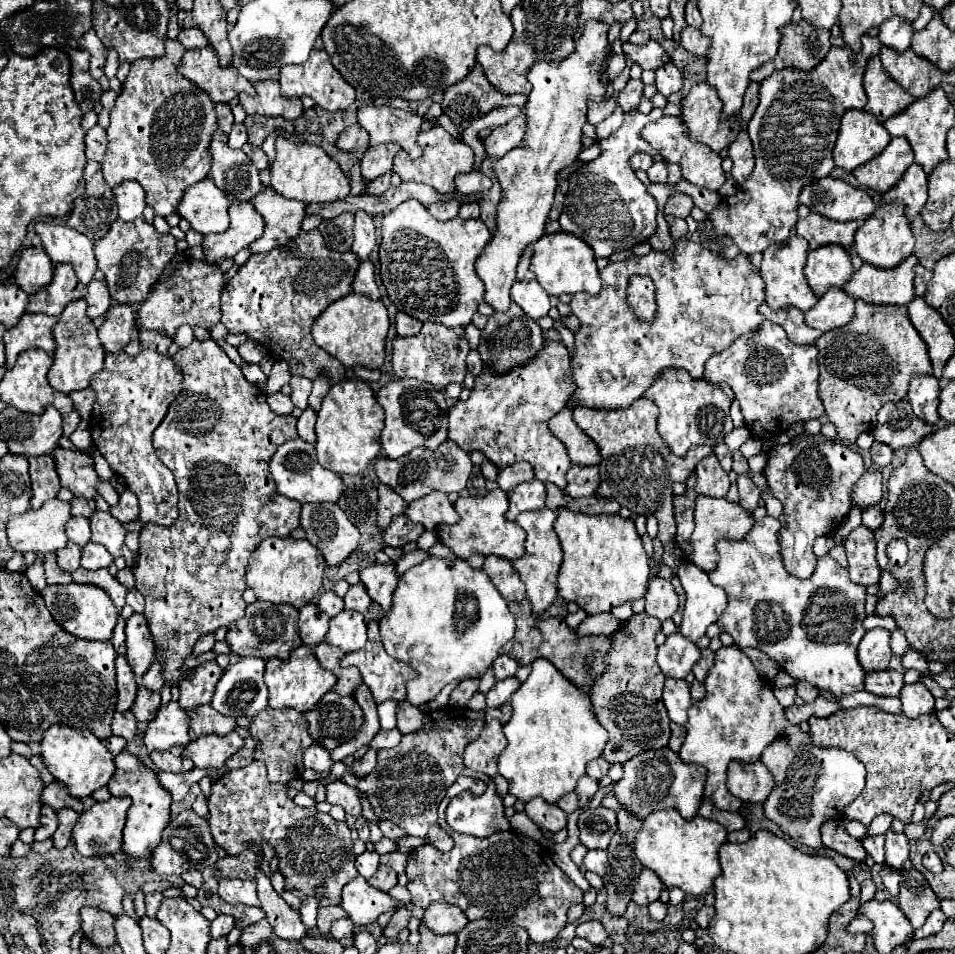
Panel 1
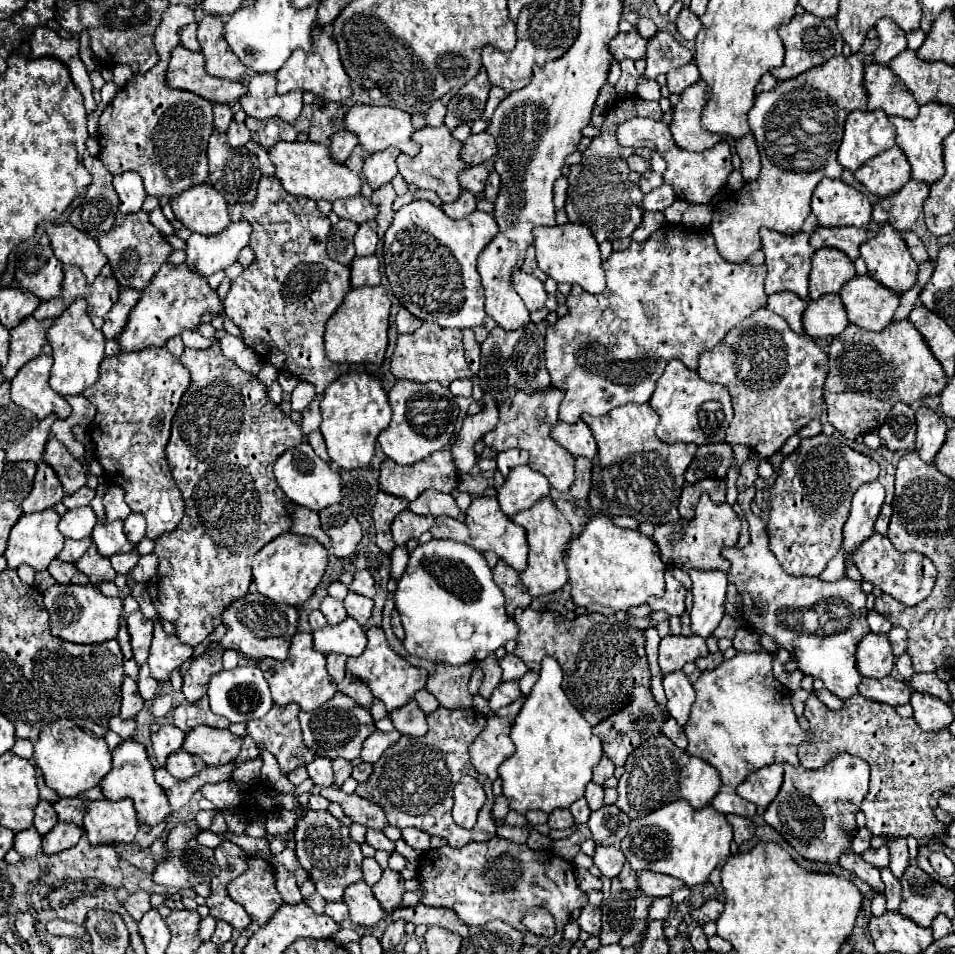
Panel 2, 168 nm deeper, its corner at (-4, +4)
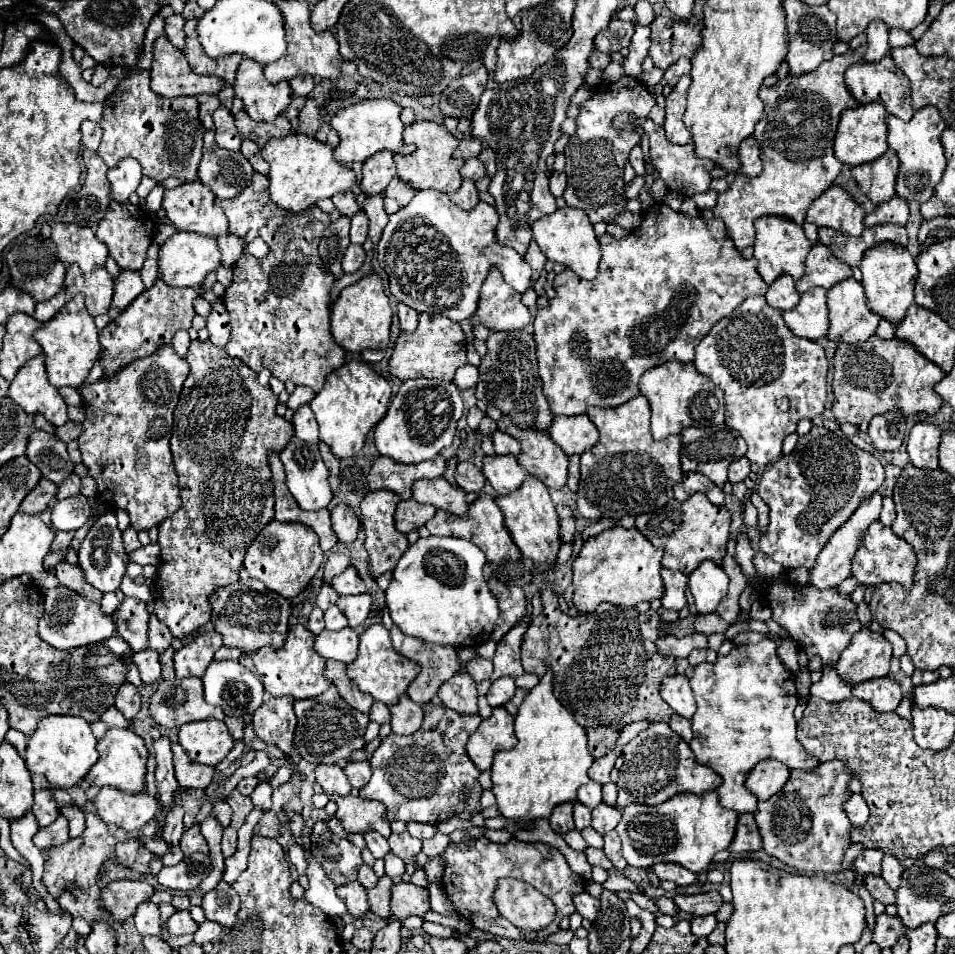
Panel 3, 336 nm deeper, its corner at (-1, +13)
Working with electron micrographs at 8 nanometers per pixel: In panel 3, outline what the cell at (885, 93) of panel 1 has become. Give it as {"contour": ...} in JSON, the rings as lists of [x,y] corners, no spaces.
{"contour":[[[885,55],[877,63],[855,63],[855,65],[851,65],[845,73],[845,83],[847,83],[847,89],[851,91],[851,95],[861,105],[881,101],[885,105],[887,113],[891,113],[903,121],[909,121],[913,117],[913,107],[911,107],[911,97],[909,97],[909,81],[901,73],[901,69],[893,63],[891,55]]]}

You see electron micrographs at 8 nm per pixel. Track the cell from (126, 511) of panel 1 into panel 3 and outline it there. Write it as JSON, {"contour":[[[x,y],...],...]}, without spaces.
{"contour":[[[129,527],[125,533],[123,533],[123,545],[125,545],[125,553],[133,553],[141,547],[139,539],[137,539],[137,531],[133,527]]]}

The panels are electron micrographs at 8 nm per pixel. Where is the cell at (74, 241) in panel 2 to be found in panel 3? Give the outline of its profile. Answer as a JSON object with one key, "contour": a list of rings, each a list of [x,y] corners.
{"contour":[[[55,223],[53,225],[53,241],[57,245],[57,257],[65,263],[77,263],[83,273],[89,273],[95,265],[105,265],[107,247],[95,237],[91,229]]]}

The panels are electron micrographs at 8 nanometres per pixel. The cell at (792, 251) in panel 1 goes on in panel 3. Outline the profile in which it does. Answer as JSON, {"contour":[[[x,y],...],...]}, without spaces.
{"contour":[[[765,215],[755,221],[755,229],[757,229],[757,237],[753,247],[757,259],[757,273],[763,277],[763,281],[771,285],[783,273],[789,273],[793,279],[801,279],[805,257],[811,251],[811,243],[803,233],[803,225],[785,221],[785,217]]]}

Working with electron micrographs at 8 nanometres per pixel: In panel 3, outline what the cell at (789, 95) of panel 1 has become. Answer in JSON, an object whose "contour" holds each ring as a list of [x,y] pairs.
{"contour":[[[865,45],[821,63],[819,69],[811,73],[803,73],[801,77],[789,75],[773,87],[761,87],[759,97],[765,103],[765,115],[757,123],[753,137],[761,145],[763,173],[749,179],[737,175],[729,191],[719,193],[717,205],[713,207],[715,217],[725,221],[727,235],[733,239],[739,251],[753,245],[755,219],[773,213],[789,217],[795,223],[803,223],[805,209],[811,205],[811,201],[833,185],[843,167],[843,163],[833,155],[837,123],[845,109],[859,107],[845,85],[845,69],[861,61],[863,53]]]}

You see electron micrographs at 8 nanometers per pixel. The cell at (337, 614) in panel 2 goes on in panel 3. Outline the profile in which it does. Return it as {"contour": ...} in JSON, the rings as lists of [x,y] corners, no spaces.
{"contour":[[[333,605],[333,607],[329,607],[329,609],[325,611],[325,625],[327,625],[327,629],[331,629],[331,631],[339,631],[339,629],[345,629],[345,627],[347,627],[345,615],[339,611],[337,605]]]}

